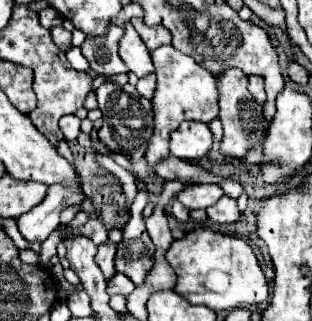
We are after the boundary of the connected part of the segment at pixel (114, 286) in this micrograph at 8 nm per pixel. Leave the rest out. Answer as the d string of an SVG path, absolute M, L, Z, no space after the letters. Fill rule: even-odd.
M115 273L115 275L107 281L107 293L109 293L109 295L123 295L123 297L127 297L133 289L135 289L133 281L127 279L127 277L121 275L121 273Z

